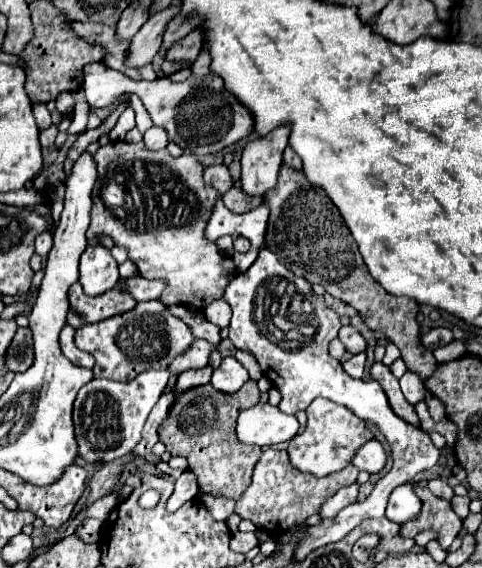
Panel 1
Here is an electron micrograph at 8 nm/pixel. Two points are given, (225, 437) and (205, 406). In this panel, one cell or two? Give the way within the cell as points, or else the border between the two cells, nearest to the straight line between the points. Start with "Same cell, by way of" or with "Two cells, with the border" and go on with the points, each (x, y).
Same cell, by way of (213, 423)

